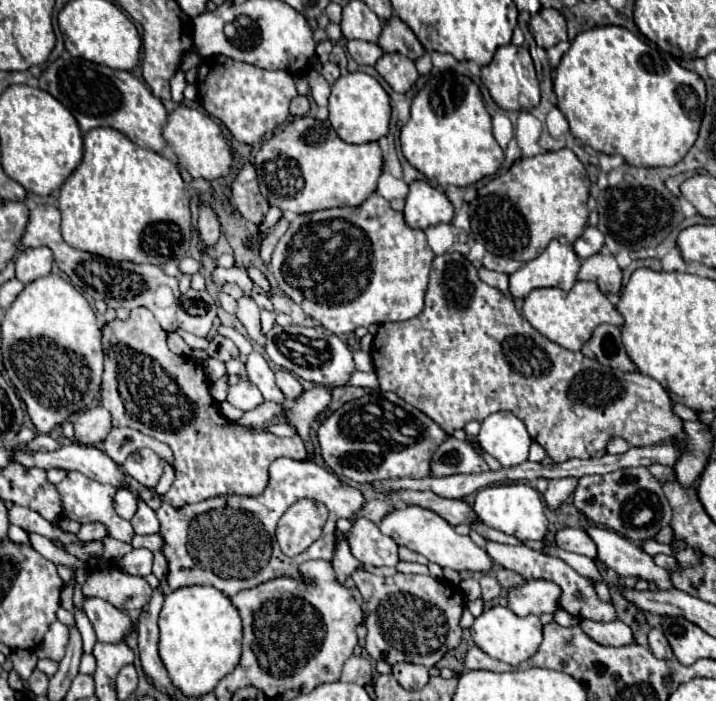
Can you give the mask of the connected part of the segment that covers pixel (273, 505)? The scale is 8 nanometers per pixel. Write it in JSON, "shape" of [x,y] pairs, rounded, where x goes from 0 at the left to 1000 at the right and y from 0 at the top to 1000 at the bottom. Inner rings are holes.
{"shape":[[[391,652],[378,660],[374,695],[358,709],[304,706],[254,726],[226,718],[218,735],[223,740],[223,763],[229,769],[226,789],[235,797],[235,840],[246,843],[263,835],[293,835],[324,852],[338,840],[360,837],[363,832],[383,823],[419,823],[416,806],[422,800],[464,800],[469,740],[489,740],[497,729],[503,729],[506,720],[506,703],[478,692],[458,669],[441,663],[439,658],[413,658],[402,652]],[[425,709],[453,718],[458,726],[458,743],[441,777],[433,777],[422,792],[399,795],[388,780],[383,755],[397,729]]]}

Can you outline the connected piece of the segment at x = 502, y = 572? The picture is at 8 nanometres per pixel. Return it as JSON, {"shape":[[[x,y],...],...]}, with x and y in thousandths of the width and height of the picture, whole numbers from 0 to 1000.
{"shape":[[[698,809],[698,812],[693,815],[693,829],[696,829],[698,837],[704,837],[704,840],[712,840],[712,837],[721,837],[721,835],[729,835],[729,832],[732,832],[723,817],[718,817],[718,815],[712,815],[712,812],[704,812],[704,809]]]}

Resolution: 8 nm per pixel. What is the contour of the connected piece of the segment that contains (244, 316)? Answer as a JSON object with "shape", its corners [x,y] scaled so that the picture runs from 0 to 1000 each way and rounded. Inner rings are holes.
{"shape":[[[338,424],[338,427],[332,427],[330,452],[332,452],[335,461],[344,466],[346,481],[349,481],[363,498],[369,498],[369,492],[372,492],[372,478],[366,475],[366,466],[363,466],[363,441],[360,441],[360,435],[352,429],[352,424]]]}

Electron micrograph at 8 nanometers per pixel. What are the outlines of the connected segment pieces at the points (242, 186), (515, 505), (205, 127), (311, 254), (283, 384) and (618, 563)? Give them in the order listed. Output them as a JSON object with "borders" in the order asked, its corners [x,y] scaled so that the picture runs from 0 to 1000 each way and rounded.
{"borders":[[[[338,233],[335,241],[344,241],[344,247],[332,247],[324,261],[323,274],[330,298],[344,315],[363,318],[369,307],[374,304],[374,290],[360,272],[360,261],[355,258],[358,241],[352,233]]],[[[709,689],[709,692],[682,692],[670,698],[662,715],[662,729],[670,743],[687,755],[718,763],[721,769],[749,769],[754,772],[765,757],[765,743],[760,735],[760,718],[754,703],[737,689]]],[[[246,153],[235,161],[235,173],[226,184],[232,207],[243,215],[249,235],[254,235],[271,255],[304,255],[318,247],[324,235],[321,204],[313,198],[304,175],[296,173],[291,161],[268,153]]],[[[522,272],[506,292],[500,295],[489,295],[489,298],[453,298],[453,301],[439,301],[439,304],[427,304],[427,307],[413,307],[399,332],[391,338],[383,361],[380,361],[380,375],[377,375],[377,387],[383,392],[383,398],[388,401],[391,412],[413,432],[419,435],[419,441],[433,449],[436,455],[441,455],[453,469],[458,469],[461,475],[466,478],[480,478],[480,475],[489,475],[494,472],[497,466],[517,466],[520,461],[525,464],[534,464],[534,461],[542,461],[542,458],[570,458],[575,452],[581,452],[589,438],[592,438],[592,418],[595,418],[595,407],[598,407],[598,389],[601,389],[601,381],[603,381],[603,369],[606,369],[606,361],[603,355],[598,352],[595,347],[595,335],[589,327],[573,327],[567,318],[564,318],[564,310],[561,304],[550,301],[545,295],[545,290],[528,275]]],[[[385,529],[385,549],[394,555],[394,561],[399,563],[399,569],[411,569],[422,561],[422,549],[416,546],[416,541],[402,532],[402,529]]],[[[821,752],[818,757],[835,780],[835,797],[852,812],[858,812],[863,820],[869,823],[883,820],[883,823],[902,826],[908,832],[916,832],[916,837],[925,843],[941,840],[936,829],[936,815],[919,809],[913,797],[883,772],[844,752]]]]}

